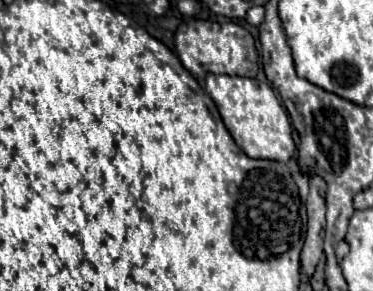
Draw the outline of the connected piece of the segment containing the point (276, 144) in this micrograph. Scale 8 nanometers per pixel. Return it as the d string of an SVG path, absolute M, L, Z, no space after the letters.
M207 74L205 90L213 98L213 102L217 104L219 114L221 114L227 130L231 132L233 140L247 156L289 162L289 158L295 152L289 116L269 84L259 82L257 78Z

